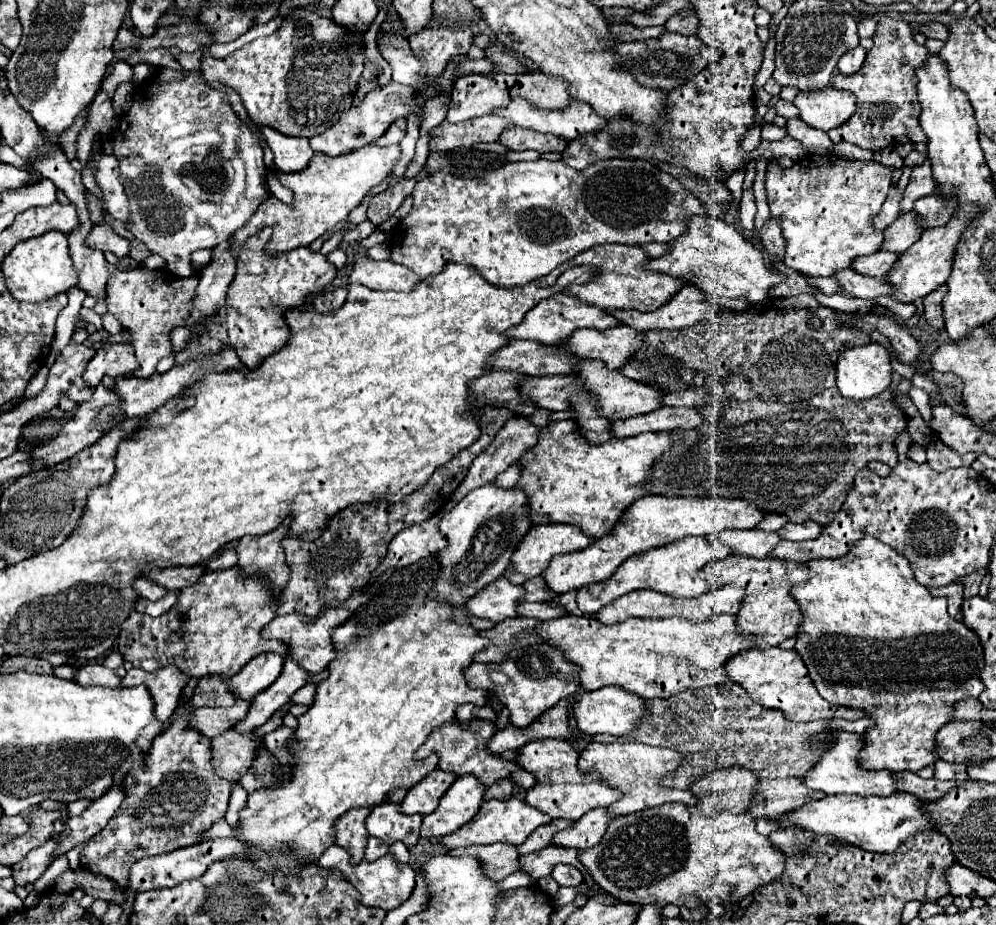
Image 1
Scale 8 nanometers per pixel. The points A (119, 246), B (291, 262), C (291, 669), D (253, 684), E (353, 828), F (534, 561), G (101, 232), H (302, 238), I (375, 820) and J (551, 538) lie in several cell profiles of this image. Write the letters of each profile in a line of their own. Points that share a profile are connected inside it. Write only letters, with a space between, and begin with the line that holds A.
A G
B
C
D
E
F J
H
I

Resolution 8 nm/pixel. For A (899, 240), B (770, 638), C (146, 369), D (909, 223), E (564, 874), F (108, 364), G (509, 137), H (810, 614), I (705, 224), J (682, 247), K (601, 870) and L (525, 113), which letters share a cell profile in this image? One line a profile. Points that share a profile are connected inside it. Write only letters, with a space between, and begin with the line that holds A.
A D
B
C
E
F
G
H
I J
K
L

